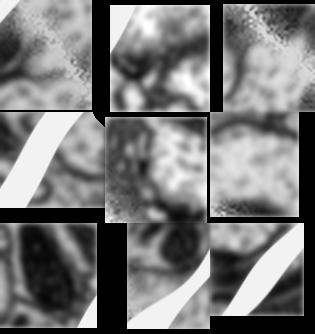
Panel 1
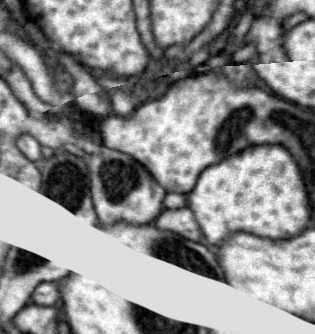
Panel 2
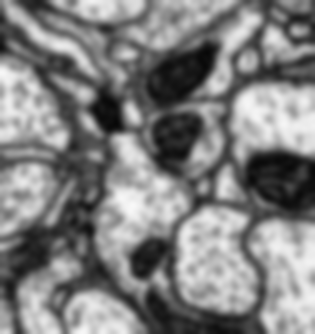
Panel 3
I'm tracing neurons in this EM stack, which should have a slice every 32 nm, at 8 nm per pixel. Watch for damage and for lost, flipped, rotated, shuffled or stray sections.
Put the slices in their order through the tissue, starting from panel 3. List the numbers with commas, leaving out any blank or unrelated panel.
3, 2, 1

